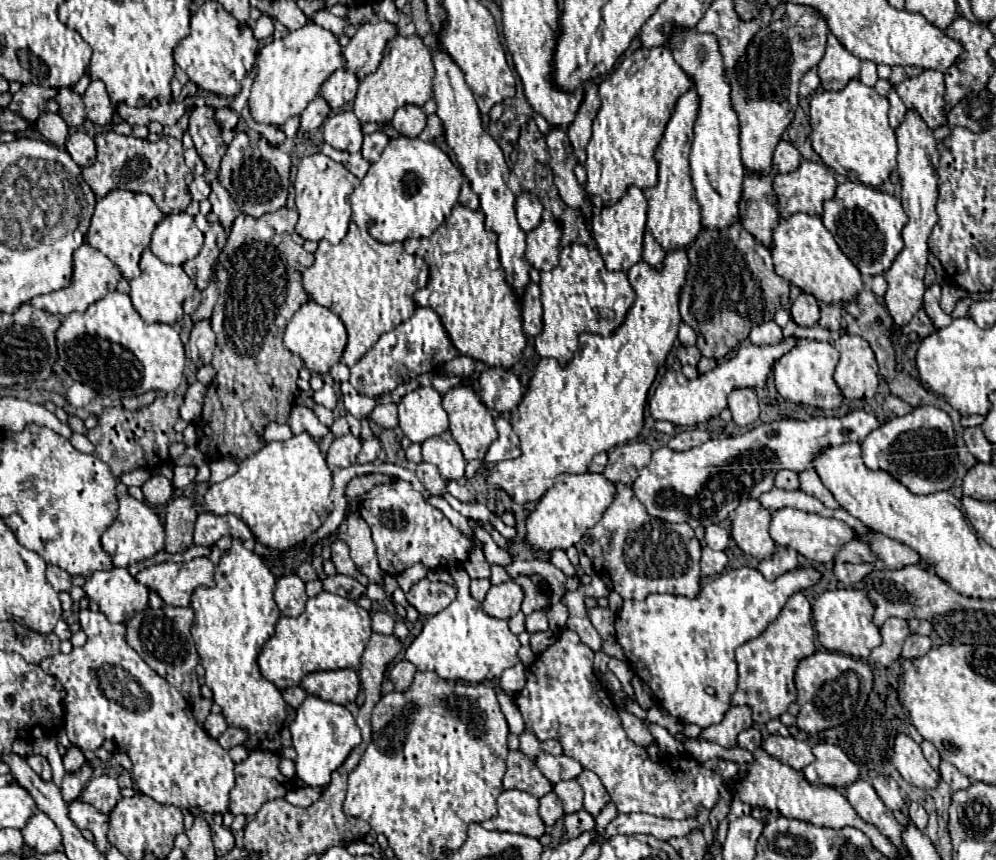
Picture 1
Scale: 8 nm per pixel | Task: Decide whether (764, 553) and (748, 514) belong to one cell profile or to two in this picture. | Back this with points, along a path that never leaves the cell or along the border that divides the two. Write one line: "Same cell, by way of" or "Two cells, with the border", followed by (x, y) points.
Same cell, by way of (754, 534)

